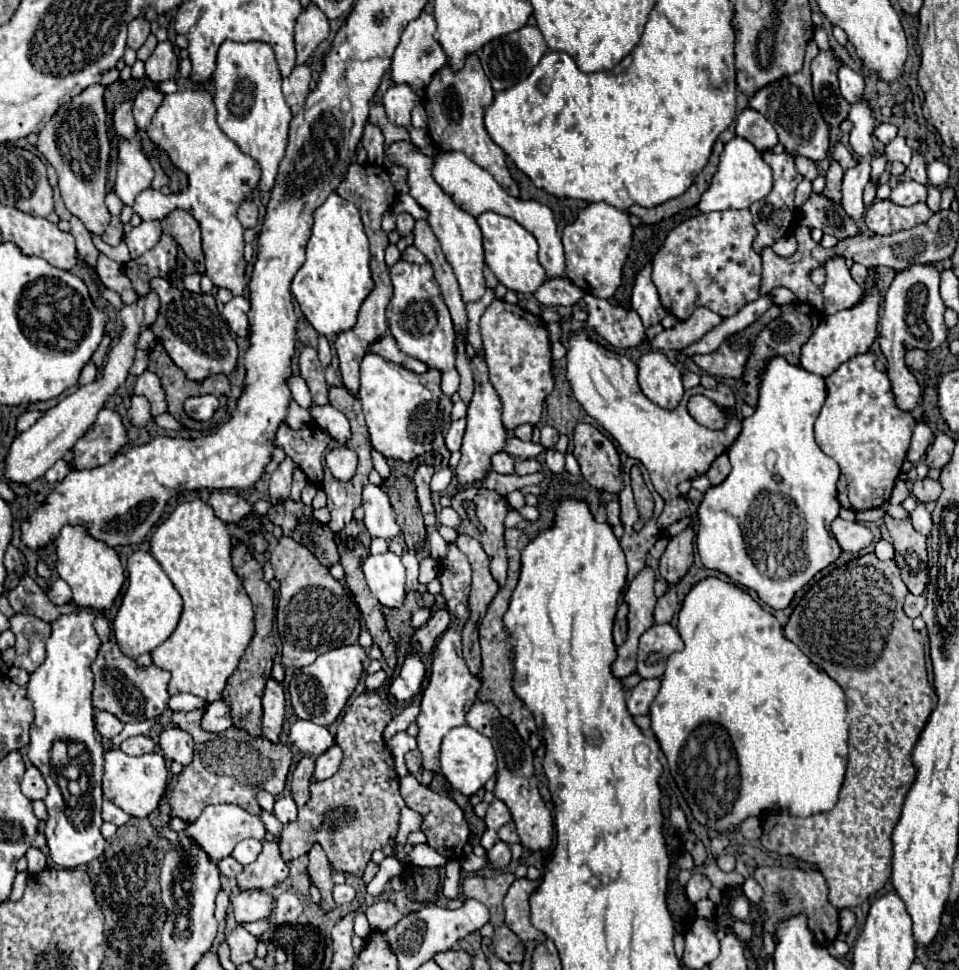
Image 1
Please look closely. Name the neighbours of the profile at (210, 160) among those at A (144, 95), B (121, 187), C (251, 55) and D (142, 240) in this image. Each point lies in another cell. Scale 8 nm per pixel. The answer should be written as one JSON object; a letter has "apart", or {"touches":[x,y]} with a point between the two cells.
{"A":{"touches":[154,113]},"B":{"touches":[138,194]},"C":{"touches":[234,141]},"D":{"touches":[152,220]}}

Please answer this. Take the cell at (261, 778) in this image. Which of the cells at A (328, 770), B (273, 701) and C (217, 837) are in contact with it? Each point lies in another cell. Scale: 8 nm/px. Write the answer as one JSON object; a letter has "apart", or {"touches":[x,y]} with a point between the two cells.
{"A":"apart","B":{"touches":[269,740]},"C":{"touches":[222,803]}}

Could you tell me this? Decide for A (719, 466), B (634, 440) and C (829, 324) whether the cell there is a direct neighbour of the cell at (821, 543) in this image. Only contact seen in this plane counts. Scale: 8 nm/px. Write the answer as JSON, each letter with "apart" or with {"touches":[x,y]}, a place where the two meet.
{"A":{"touches":[727,474]},"B":{"touches":[736,437]},"C":{"touches":[811,372]}}

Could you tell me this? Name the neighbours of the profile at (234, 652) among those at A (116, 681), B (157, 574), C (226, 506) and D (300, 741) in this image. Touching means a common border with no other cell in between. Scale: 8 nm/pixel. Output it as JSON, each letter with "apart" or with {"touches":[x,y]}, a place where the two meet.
{"A":{"touches":[169,678]},"B":{"touches":[179,595]},"C":{"touches":[216,515]},"D":"apart"}

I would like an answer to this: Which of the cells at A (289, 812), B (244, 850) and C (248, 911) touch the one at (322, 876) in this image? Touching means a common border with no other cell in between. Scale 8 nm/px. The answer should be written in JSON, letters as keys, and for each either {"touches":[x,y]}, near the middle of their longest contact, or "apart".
{"A":"apart","B":"apart","C":"apart"}

